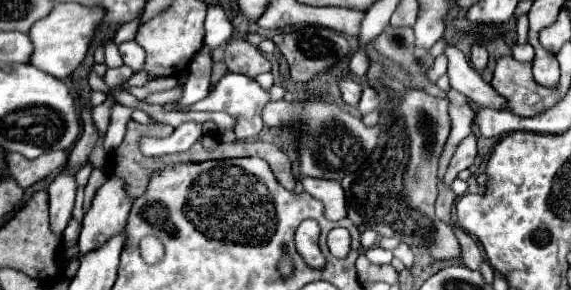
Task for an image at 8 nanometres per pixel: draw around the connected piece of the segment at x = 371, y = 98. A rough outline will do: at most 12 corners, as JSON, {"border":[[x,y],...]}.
{"border":[[362,83],[362,99],[358,103],[362,115],[378,107],[378,93]]}

